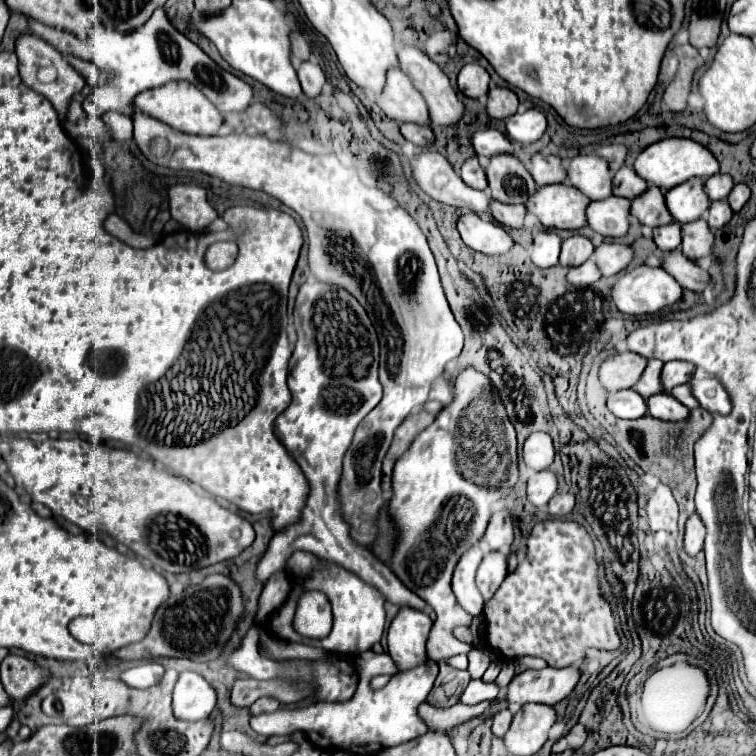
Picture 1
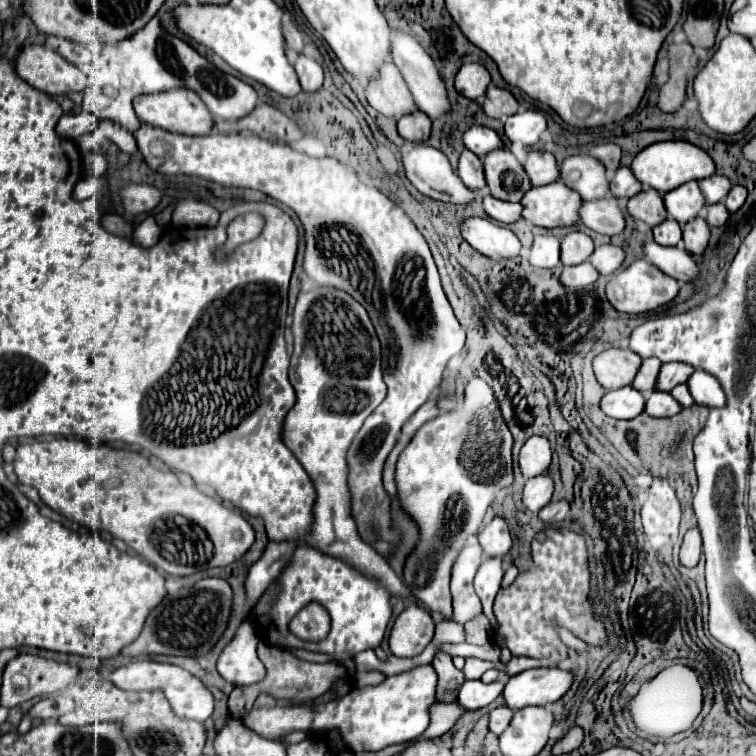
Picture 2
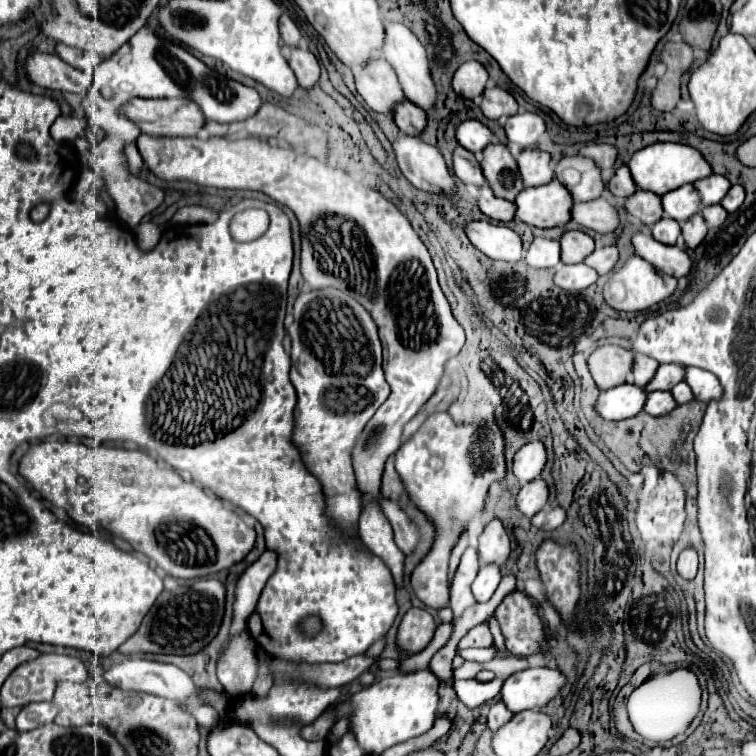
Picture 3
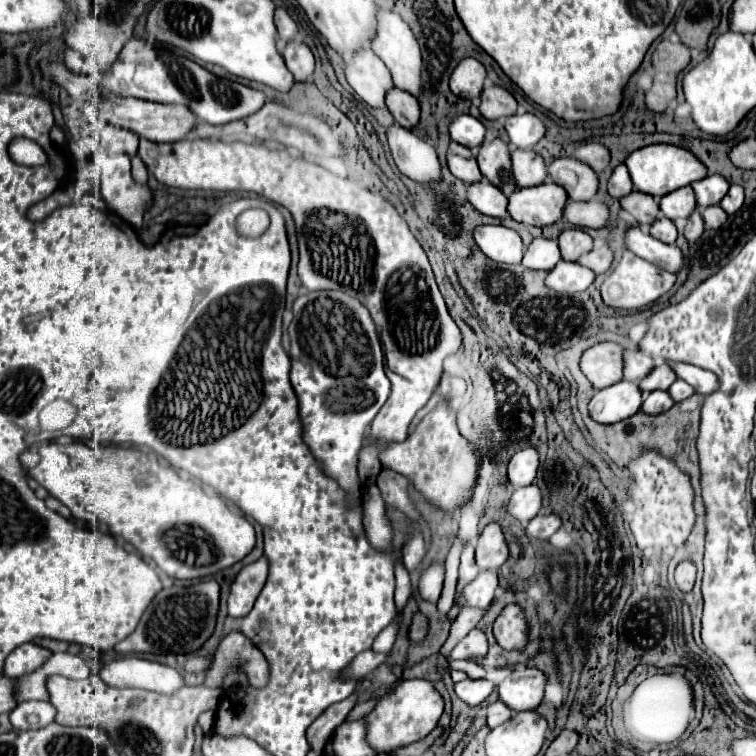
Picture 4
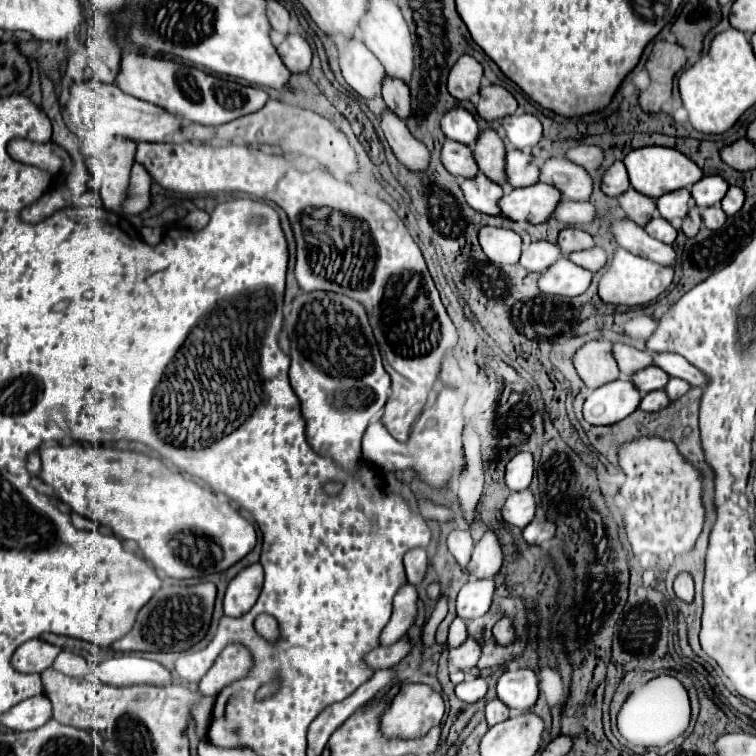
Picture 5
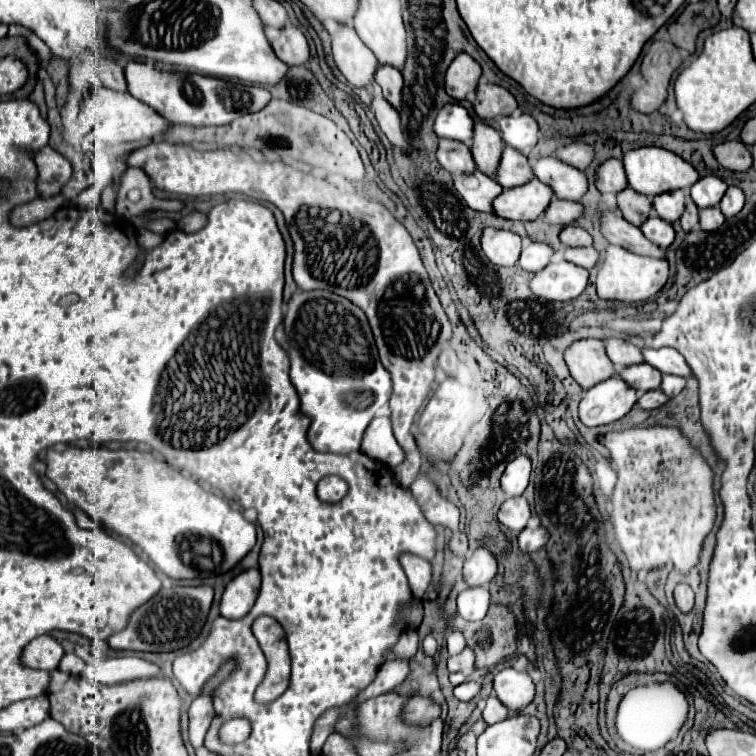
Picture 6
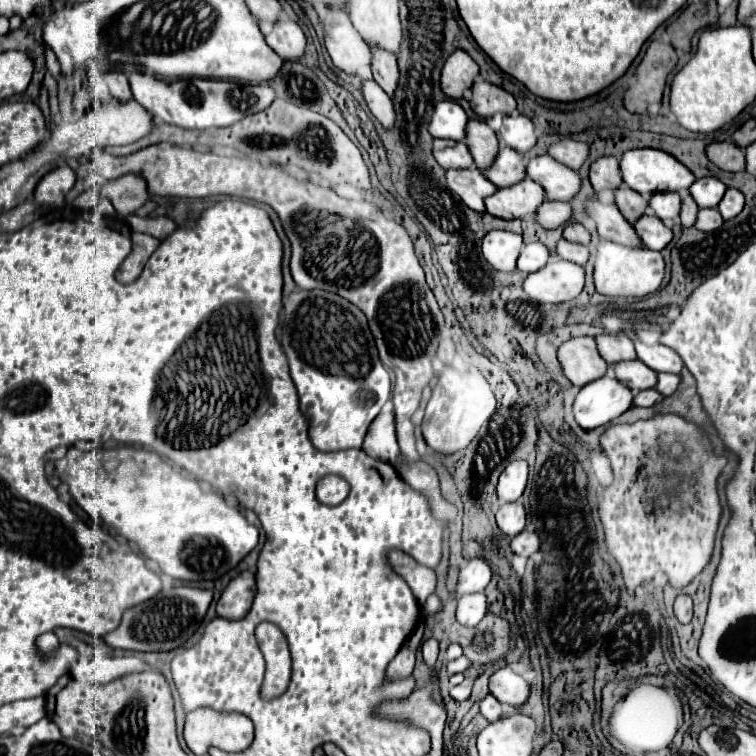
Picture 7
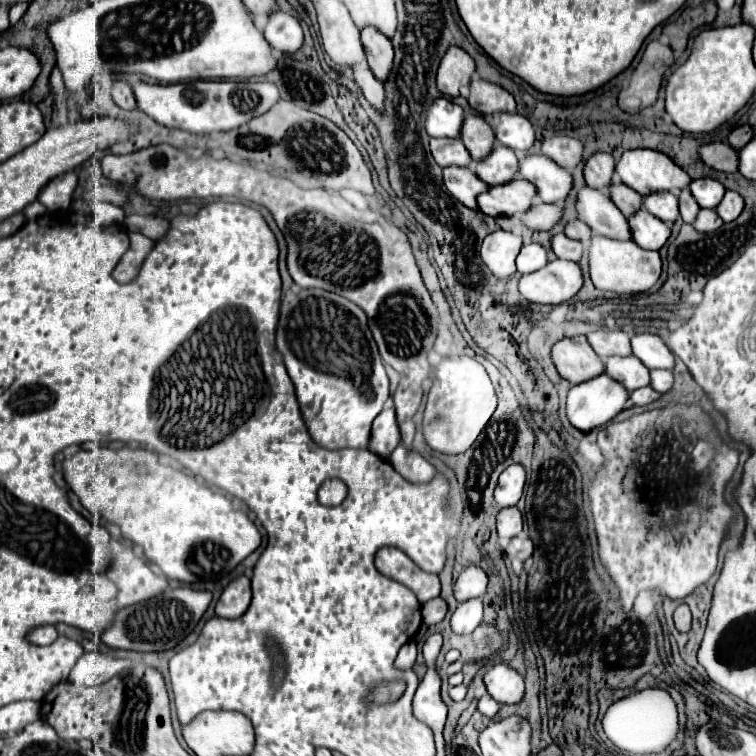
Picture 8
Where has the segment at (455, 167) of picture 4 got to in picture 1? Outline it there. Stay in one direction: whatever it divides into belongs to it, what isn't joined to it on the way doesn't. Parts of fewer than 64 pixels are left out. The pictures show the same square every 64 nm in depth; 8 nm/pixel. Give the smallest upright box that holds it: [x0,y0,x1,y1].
[460,156,488,190]

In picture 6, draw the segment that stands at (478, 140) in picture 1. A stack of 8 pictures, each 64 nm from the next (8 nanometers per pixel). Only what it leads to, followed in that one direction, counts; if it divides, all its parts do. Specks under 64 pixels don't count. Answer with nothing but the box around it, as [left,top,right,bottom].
[434,104,472,146]

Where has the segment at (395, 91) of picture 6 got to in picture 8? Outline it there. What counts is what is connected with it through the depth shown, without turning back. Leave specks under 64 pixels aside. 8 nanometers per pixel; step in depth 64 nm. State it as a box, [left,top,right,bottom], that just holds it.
[360,26,392,82]

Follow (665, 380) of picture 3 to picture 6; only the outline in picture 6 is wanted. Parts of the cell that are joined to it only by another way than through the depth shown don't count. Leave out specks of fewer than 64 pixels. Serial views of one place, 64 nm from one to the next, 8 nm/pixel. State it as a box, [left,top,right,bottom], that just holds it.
[618,364,660,392]

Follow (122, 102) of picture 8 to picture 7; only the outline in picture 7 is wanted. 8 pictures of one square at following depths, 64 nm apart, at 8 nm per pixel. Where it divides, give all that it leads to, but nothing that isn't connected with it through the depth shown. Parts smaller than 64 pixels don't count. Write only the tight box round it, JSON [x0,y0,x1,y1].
[106,72,134,102]

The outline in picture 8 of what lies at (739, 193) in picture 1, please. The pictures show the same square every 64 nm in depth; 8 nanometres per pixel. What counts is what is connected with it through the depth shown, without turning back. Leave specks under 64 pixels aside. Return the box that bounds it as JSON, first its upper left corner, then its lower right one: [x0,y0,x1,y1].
[716,190,744,222]

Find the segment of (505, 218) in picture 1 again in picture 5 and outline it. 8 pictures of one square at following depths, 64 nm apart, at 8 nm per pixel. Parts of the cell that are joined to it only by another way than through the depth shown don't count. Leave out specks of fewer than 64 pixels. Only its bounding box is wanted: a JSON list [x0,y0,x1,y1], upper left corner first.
[456,172,502,216]

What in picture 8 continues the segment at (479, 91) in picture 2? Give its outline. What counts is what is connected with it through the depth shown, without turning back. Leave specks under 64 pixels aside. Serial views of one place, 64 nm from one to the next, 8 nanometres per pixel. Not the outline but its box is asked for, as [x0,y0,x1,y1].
[436,46,474,98]

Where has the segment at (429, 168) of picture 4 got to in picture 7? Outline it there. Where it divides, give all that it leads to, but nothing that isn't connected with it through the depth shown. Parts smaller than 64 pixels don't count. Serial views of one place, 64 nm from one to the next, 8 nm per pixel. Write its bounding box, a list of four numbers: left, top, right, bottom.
[362,78,394,128]

